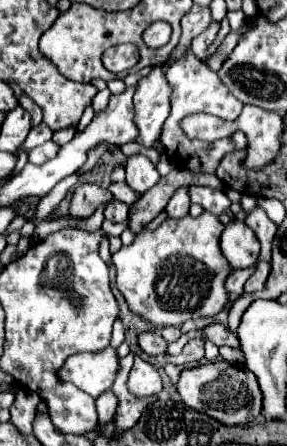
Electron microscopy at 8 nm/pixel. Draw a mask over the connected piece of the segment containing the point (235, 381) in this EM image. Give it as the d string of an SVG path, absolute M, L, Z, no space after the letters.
M225 361L203 363L197 367L189 367L181 371L177 381L177 393L183 403L199 413L207 413L223 425L245 425L251 423L263 407L263 393L257 385L255 375L247 367L231 365Z

